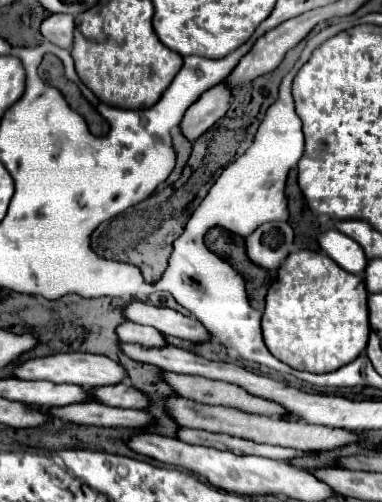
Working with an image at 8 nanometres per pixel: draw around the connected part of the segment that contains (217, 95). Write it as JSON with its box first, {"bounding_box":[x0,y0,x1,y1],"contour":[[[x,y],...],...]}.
{"bounding_box":[182,82,232,140],"contour":[[[218,82],[216,86],[212,86],[208,92],[204,92],[204,96],[200,96],[184,114],[182,118],[182,132],[188,140],[196,140],[202,132],[206,132],[216,120],[220,120],[226,110],[228,104],[232,100],[232,88],[228,84]]]}

